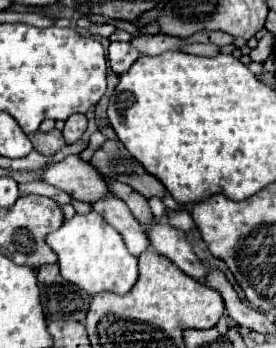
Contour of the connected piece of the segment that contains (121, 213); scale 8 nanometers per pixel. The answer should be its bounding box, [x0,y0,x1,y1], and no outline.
[92,195,148,255]

